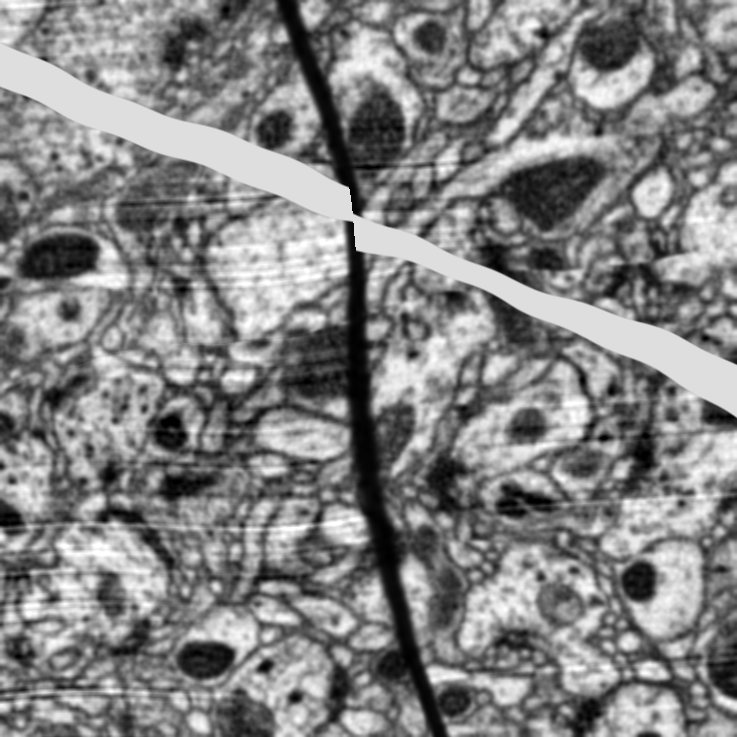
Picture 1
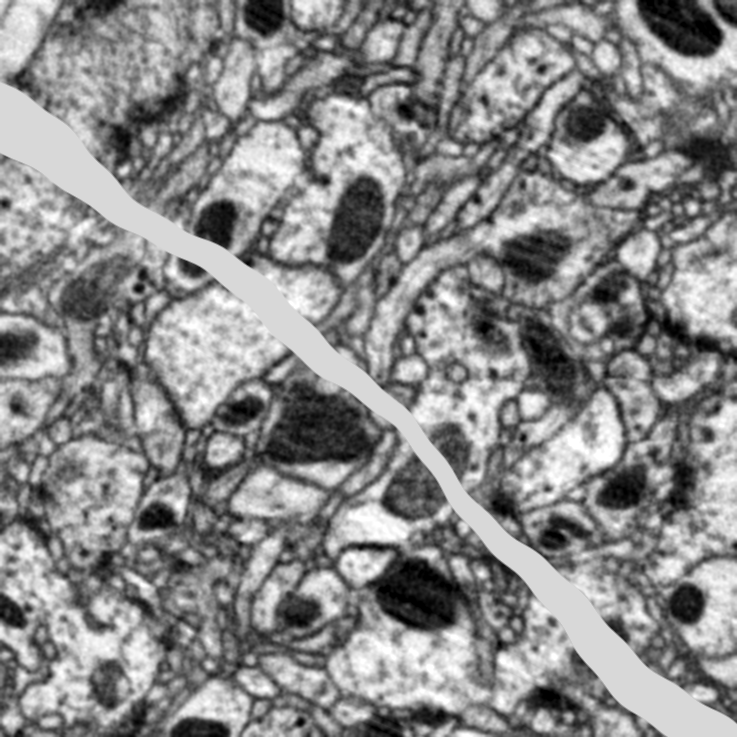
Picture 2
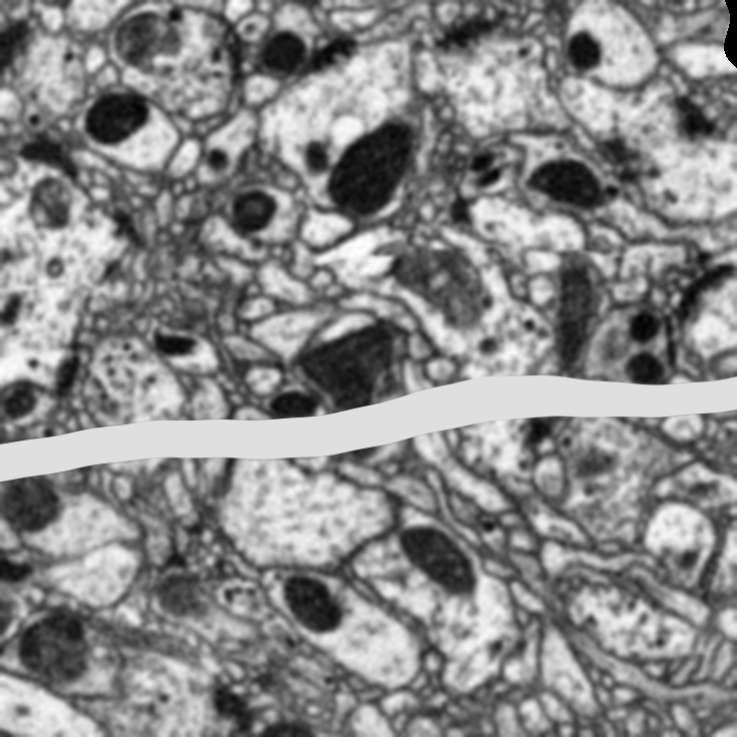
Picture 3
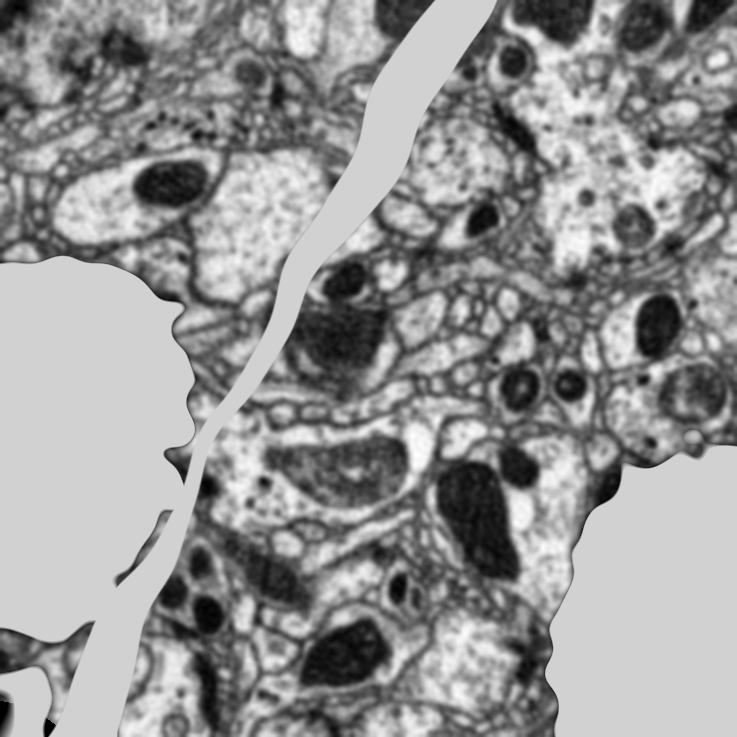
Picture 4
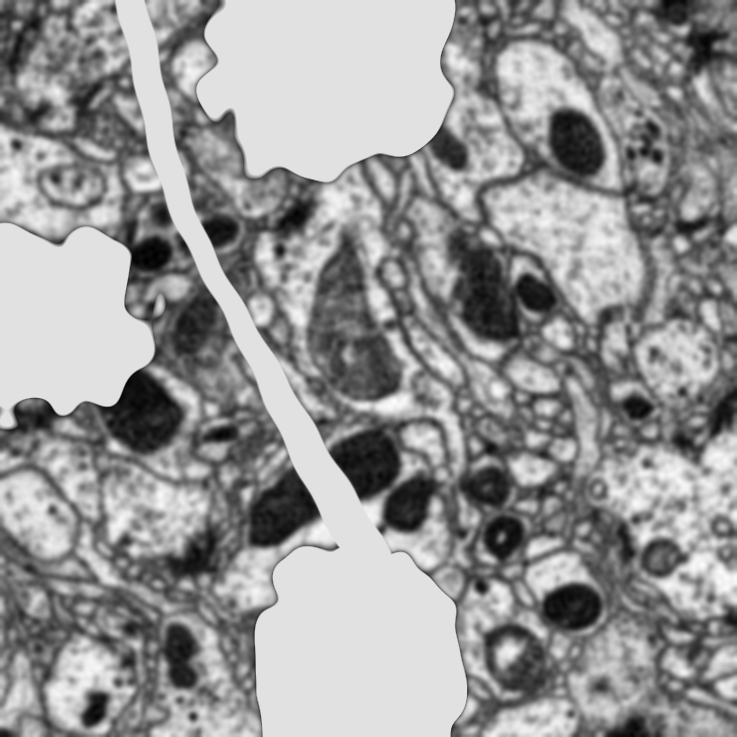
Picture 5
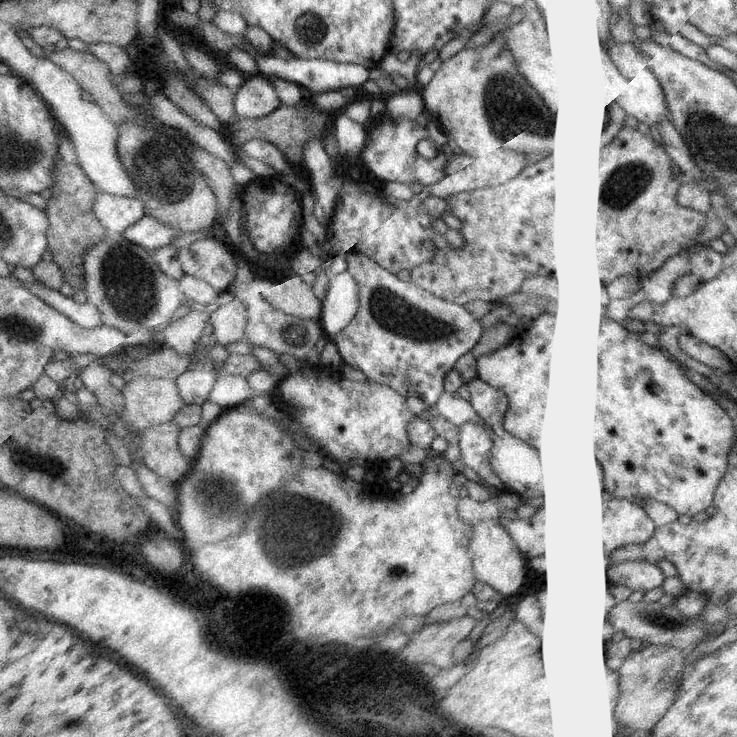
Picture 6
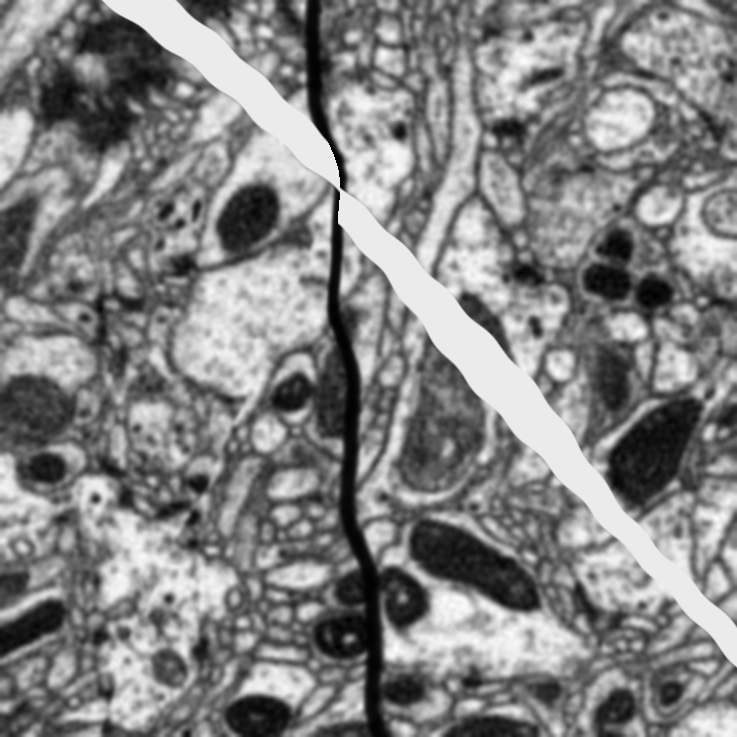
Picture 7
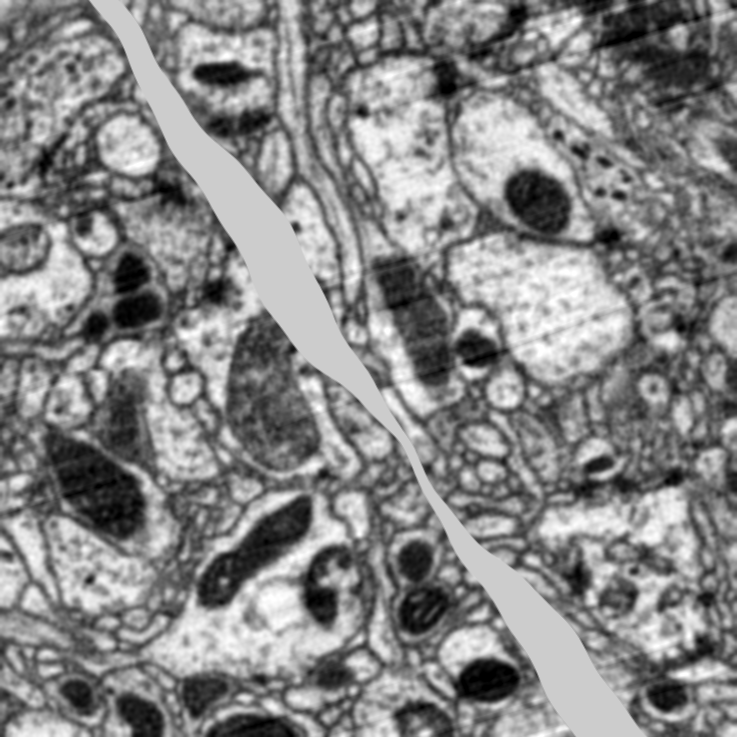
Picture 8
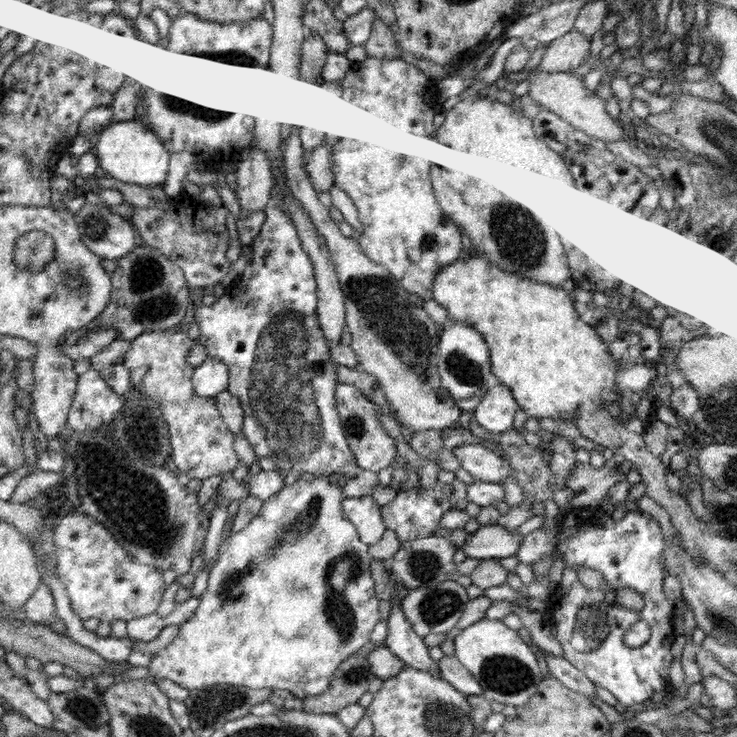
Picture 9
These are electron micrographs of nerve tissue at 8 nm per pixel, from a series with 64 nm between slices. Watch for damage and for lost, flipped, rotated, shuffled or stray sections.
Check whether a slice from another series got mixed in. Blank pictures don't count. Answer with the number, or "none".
6

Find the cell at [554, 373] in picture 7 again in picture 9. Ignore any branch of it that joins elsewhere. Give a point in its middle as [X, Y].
[212, 378]

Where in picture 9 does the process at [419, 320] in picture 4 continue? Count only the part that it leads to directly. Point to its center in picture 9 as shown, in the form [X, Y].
[483, 465]

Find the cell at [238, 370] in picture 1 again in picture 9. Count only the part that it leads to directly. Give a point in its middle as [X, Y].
[496, 411]

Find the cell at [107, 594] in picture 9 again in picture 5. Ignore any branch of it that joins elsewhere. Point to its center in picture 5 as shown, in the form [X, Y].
[149, 518]

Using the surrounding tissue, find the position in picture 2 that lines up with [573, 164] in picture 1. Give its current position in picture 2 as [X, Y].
[558, 230]

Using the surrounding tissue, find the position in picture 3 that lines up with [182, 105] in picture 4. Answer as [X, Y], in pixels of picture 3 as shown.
[238, 633]

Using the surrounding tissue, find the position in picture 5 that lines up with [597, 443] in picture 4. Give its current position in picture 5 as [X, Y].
[449, 577]

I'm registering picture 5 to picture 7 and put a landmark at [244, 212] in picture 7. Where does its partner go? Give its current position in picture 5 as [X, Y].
[582, 143]

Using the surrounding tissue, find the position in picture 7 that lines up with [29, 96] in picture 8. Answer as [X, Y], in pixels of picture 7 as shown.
[727, 64]

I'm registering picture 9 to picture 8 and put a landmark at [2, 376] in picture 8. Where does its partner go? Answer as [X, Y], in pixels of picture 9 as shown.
[23, 375]

